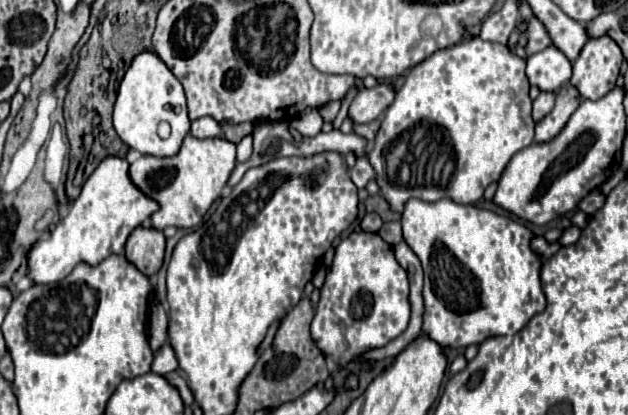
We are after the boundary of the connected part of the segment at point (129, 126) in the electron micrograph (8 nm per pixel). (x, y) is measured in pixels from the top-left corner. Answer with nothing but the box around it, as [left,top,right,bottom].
[113,52,189,156]

